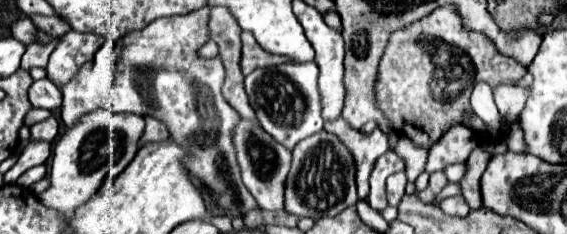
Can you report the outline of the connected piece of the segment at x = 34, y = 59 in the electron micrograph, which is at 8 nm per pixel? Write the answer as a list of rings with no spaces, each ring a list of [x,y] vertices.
[[[57,40],[49,42],[49,44],[29,44],[27,46],[27,52],[23,54],[23,62],[21,62],[21,68],[23,70],[31,70],[31,68],[37,68],[37,66],[47,66],[47,58],[51,56],[51,52],[55,50],[57,46]]]

